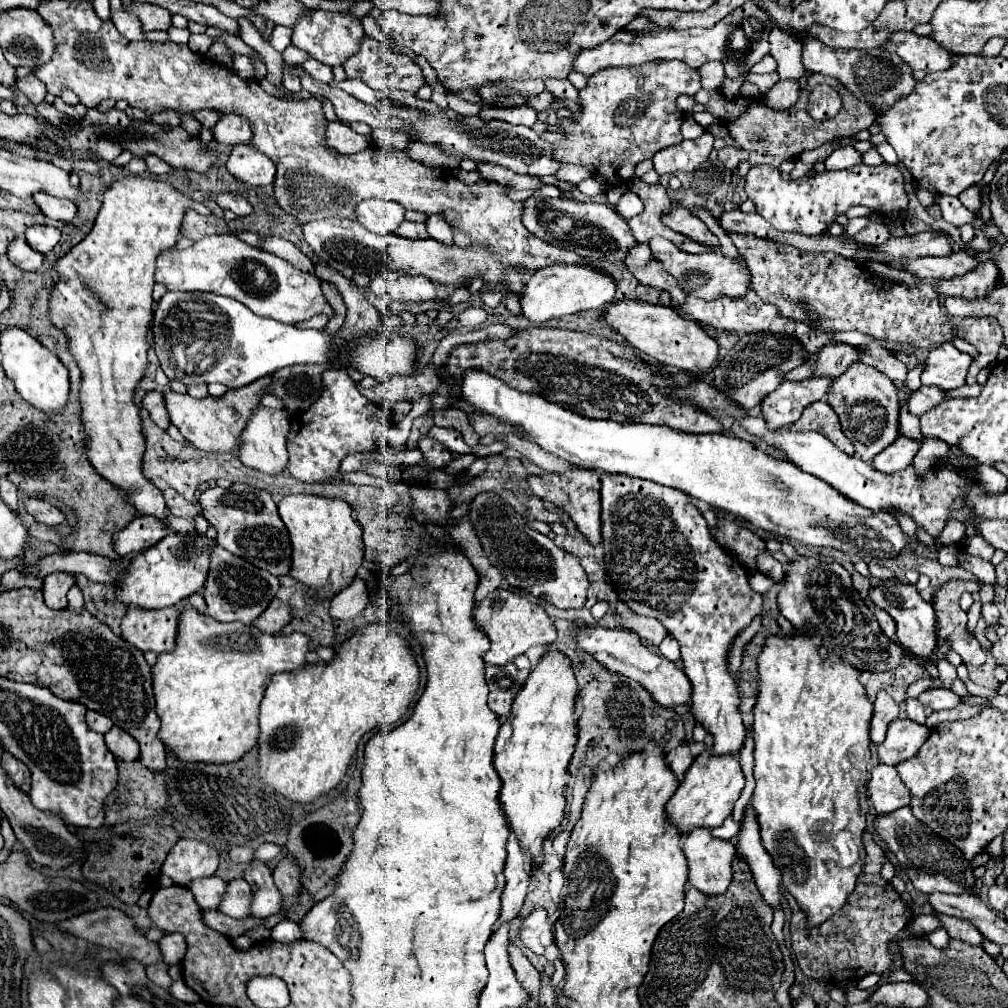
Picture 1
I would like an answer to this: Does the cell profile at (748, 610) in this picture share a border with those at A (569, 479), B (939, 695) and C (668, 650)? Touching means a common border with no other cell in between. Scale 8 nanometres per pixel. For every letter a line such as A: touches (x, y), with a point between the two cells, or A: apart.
A: touches (600, 506)
B: apart
C: touches (678, 647)

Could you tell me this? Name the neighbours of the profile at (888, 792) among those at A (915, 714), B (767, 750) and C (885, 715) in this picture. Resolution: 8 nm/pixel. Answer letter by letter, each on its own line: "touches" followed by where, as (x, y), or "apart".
A: apart
B: touches (867, 789)
C: apart

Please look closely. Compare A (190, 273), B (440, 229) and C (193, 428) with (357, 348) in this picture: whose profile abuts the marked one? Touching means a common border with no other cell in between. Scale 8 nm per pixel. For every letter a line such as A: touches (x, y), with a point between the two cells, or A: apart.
A: touches (239, 302)
B: apart
C: touches (249, 384)

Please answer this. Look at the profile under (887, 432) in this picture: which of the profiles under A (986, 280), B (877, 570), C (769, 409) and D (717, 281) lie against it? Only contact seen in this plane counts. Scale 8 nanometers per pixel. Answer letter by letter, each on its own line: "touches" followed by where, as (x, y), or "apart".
A: apart
B: apart
C: touches (829, 388)
D: apart

